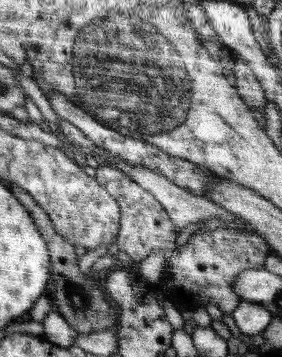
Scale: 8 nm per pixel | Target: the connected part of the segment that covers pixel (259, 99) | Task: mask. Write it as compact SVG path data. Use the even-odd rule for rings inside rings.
M234 55L234 75L237 80L237 92L251 112L259 111L265 115L266 92L261 88L254 70L246 60Z

